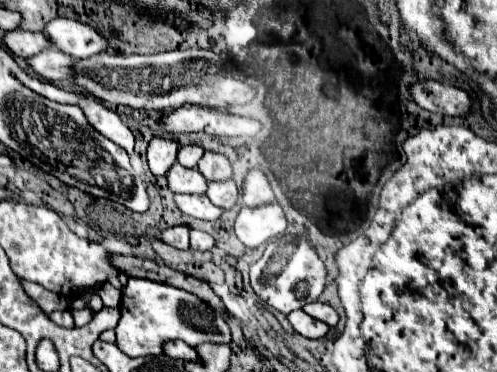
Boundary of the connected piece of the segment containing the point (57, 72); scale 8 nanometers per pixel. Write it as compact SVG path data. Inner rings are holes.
M54 48L34 54L32 58L26 58L26 64L34 70L36 76L48 80L48 82L60 82L62 76L66 76L66 64L70 64L72 58L62 56L62 52L54 52Z

